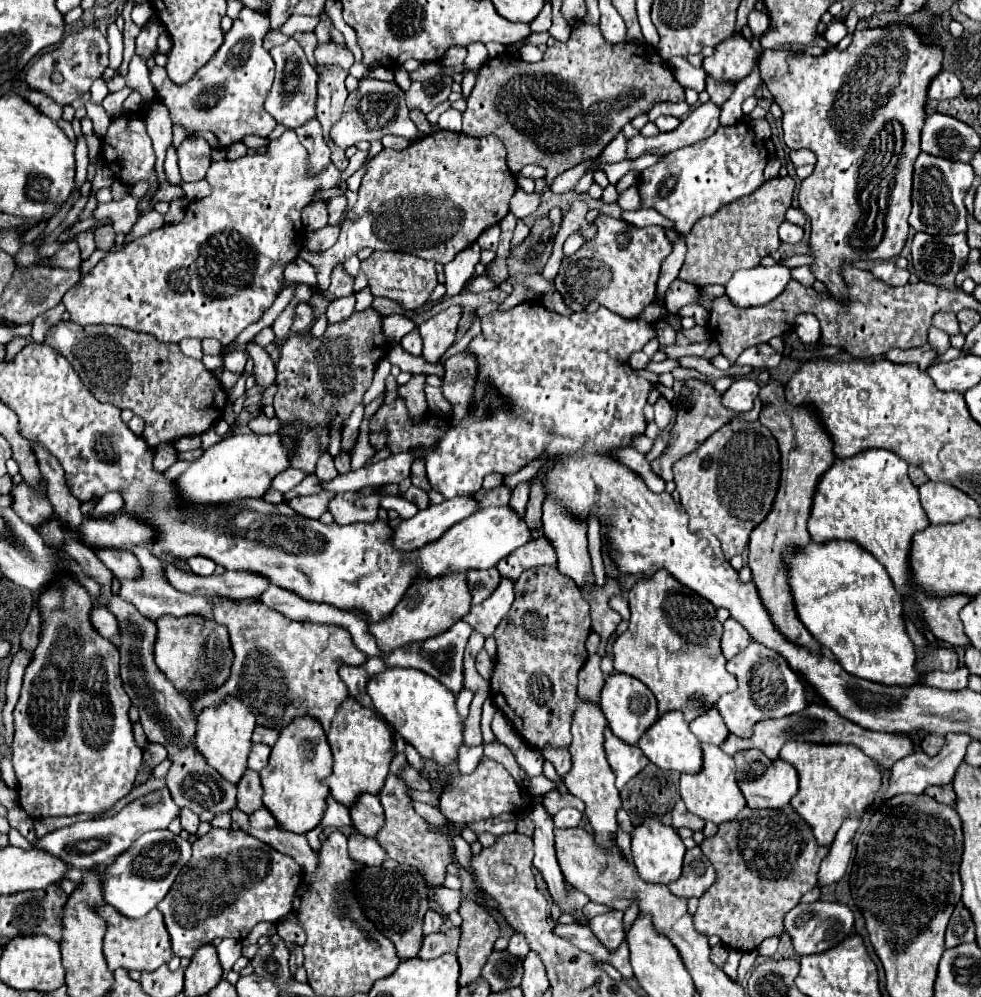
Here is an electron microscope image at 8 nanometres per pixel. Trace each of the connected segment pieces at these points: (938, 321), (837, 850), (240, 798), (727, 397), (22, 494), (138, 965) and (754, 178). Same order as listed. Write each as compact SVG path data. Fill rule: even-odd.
M935 312L933 324L947 334L959 334L959 322L955 318L955 312Z
M863 816L859 818L847 818L843 822L843 826L839 828L835 842L829 848L829 854L825 856L825 860L821 862L821 870L819 870L819 886L827 886L833 882L839 882L841 876L845 874L847 862L851 858L851 850L853 850L853 836L861 824Z
M247 770L241 782L237 784L237 808L245 814L253 814L255 810L263 808L261 796L263 796L263 788L261 788L259 774Z
M739 378L721 396L721 402L729 410L743 414L743 412L749 412L753 408L753 400L757 398L757 394L759 394L757 382L753 382L751 378Z
M21 482L19 486L15 486L11 490L11 494L15 498L15 502L13 502L11 508L29 526L39 528L39 526L43 526L43 522L49 522L53 518L53 508L51 508L49 500L37 496L25 482Z
M107 904L99 906L95 910L107 924L107 932L105 932L105 938L103 938L103 954L105 954L105 960L107 960L107 966L109 966L111 972L115 972L117 968L139 970L139 972L157 970L159 966L167 964L169 958L173 956L171 940L169 940L163 916L157 908L151 910L147 916L143 916L139 920L123 918L115 908L111 908Z
M741 122L719 126L707 140L675 150L639 174L637 188L641 208L655 208L659 214L675 222L677 232L687 234L699 218L711 216L719 208L755 192L765 182L765 164L767 158L761 154L761 142L749 126Z

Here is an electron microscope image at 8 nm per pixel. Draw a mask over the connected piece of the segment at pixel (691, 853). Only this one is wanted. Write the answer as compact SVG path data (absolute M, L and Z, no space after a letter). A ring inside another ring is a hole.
M699 846L685 852L683 874L677 882L669 884L671 894L679 898L701 898L715 882L715 868Z

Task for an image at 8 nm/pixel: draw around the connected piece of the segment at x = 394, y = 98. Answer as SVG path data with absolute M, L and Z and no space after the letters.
M363 78L355 92L349 92L347 102L343 106L343 118L335 122L331 128L329 138L343 150L349 146L355 146L359 140L381 140L385 134L395 134L395 136L405 136L411 140L419 130L415 124L409 120L409 110L405 106L405 92L391 82L379 82L379 80L367 80Z

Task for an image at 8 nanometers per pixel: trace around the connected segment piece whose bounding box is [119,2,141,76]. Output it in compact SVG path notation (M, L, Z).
M127 2L125 4L125 8L123 8L123 20L124 20L124 28L123 28L123 64L121 64L121 70L119 70L119 74L121 76L127 76L127 66L135 55L135 39L138 36L141 29L131 20L131 8L133 8L133 4L131 2Z

